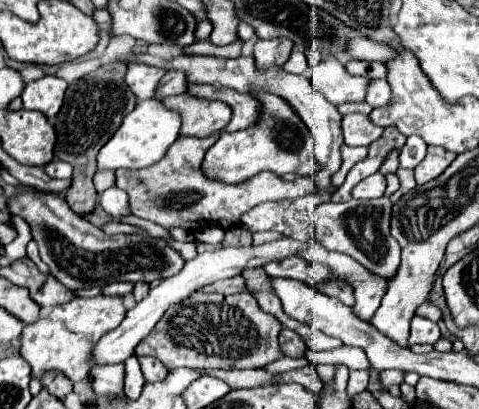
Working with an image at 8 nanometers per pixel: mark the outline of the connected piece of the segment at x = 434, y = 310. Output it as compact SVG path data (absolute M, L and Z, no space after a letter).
M423 302L423 304L427 304L427 310L425 310L425 308L419 308L417 314L419 314L419 316L427 316L431 322L439 322L441 316L443 316L441 310L439 310L435 304L431 304L431 302Z

